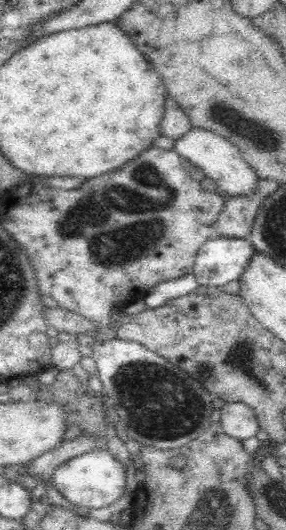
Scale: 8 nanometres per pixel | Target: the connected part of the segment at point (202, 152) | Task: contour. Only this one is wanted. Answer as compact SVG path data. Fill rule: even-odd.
M193 127L189 132L175 138L173 149L183 159L201 168L207 177L213 179L219 191L227 197L251 194L257 186L259 177L243 158L242 151L231 140L203 128Z

